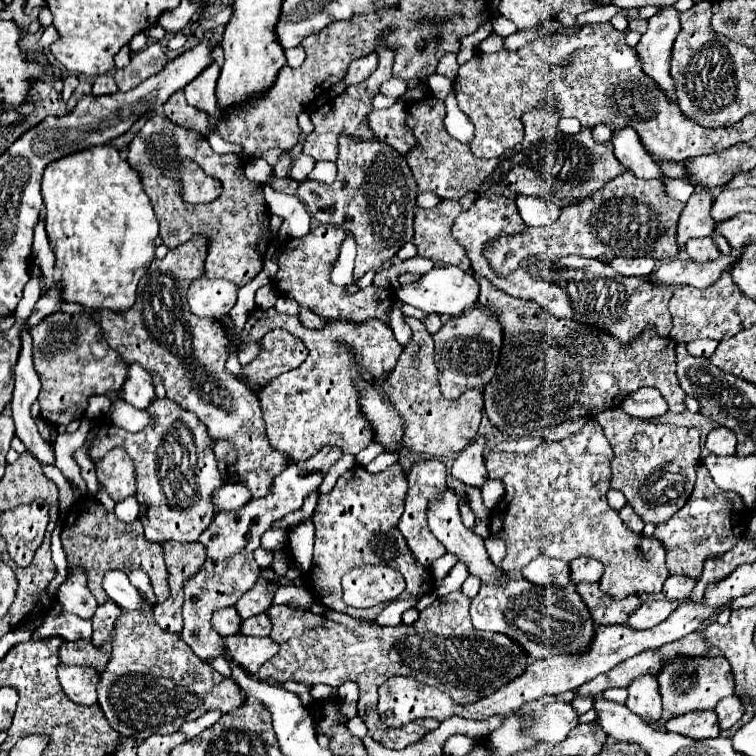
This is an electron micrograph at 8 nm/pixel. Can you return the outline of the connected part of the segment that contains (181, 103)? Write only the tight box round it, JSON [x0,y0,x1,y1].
[164,90,210,134]

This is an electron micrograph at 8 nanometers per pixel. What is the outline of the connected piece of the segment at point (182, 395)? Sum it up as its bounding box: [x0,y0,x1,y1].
[96,236,290,498]

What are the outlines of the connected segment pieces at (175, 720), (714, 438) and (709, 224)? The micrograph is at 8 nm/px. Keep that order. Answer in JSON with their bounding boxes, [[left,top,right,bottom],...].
[[98,592,244,740],[706,426,736,456],[678,190,716,246]]

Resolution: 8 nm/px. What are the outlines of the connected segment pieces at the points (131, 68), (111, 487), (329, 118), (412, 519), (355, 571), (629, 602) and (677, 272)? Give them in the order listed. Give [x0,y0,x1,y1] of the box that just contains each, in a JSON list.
[[114,42,166,92],[96,448,136,502],[304,46,394,162],[398,460,448,568],[342,566,404,608],[576,582,642,625],[654,254,740,290]]

